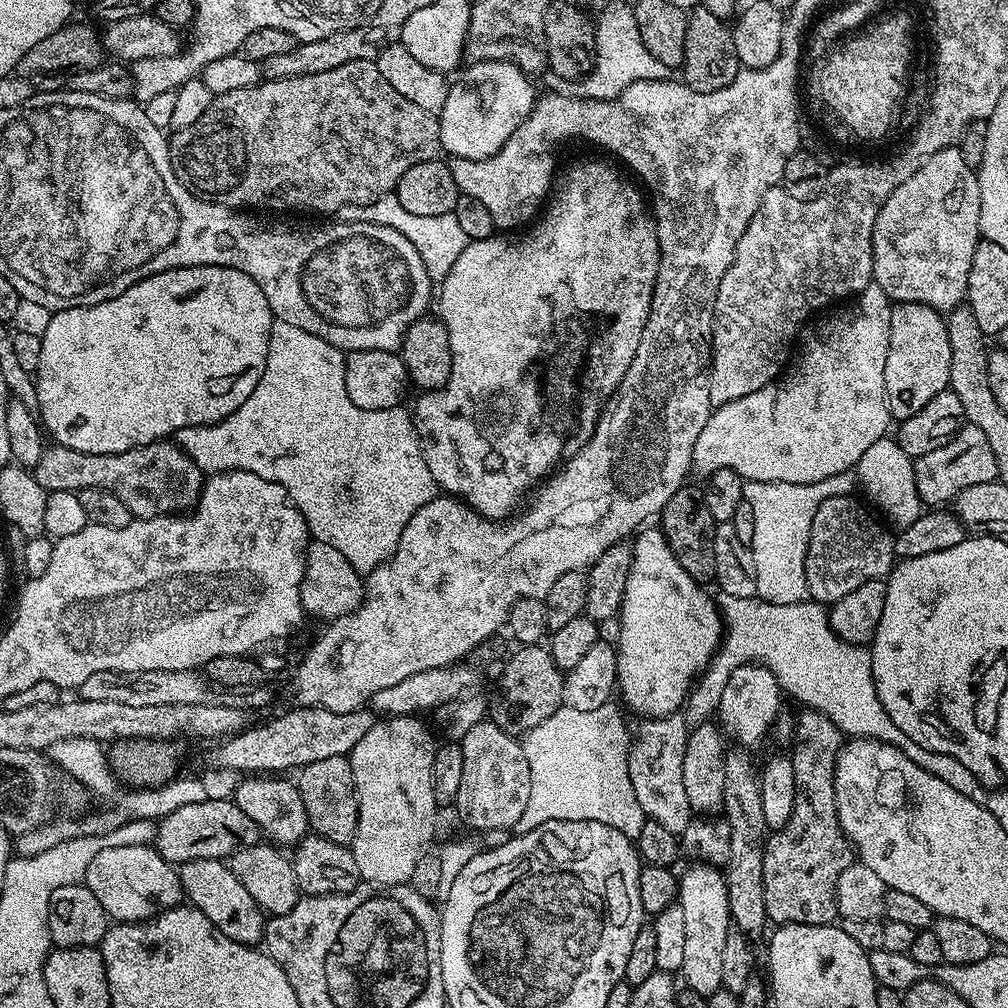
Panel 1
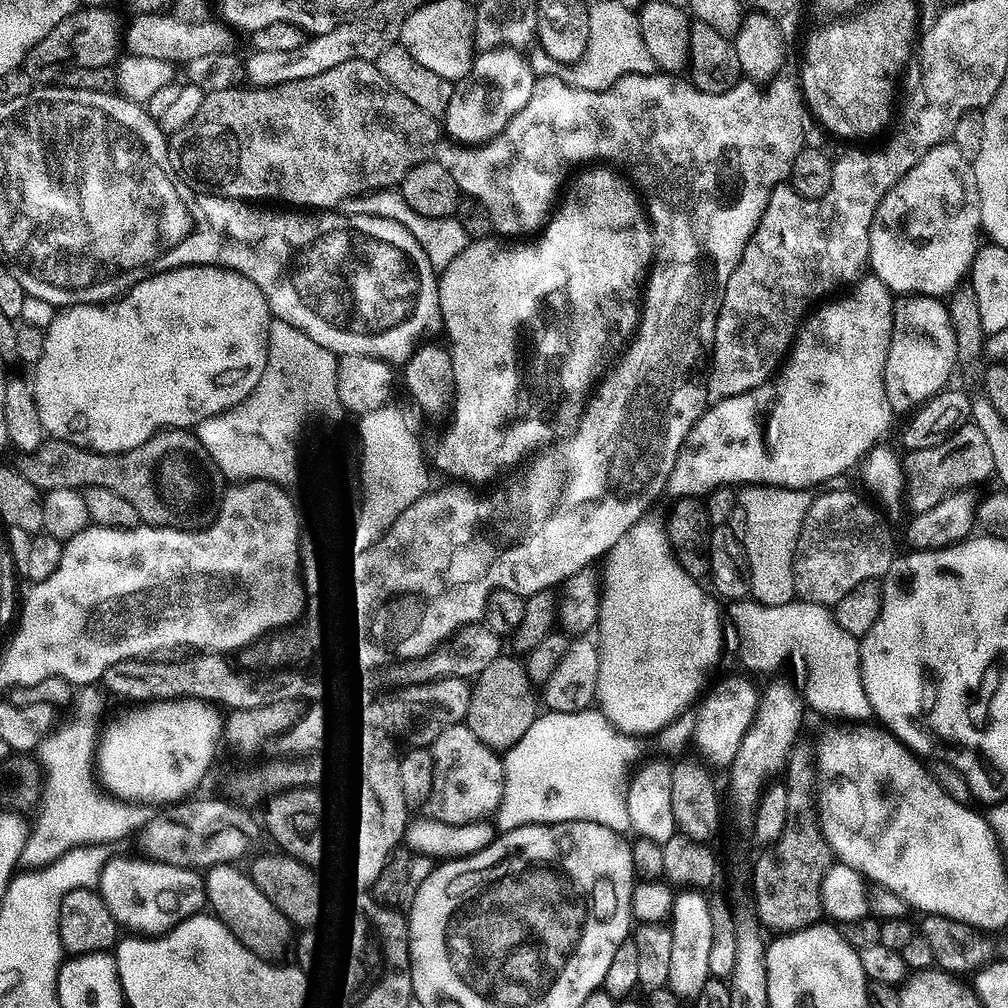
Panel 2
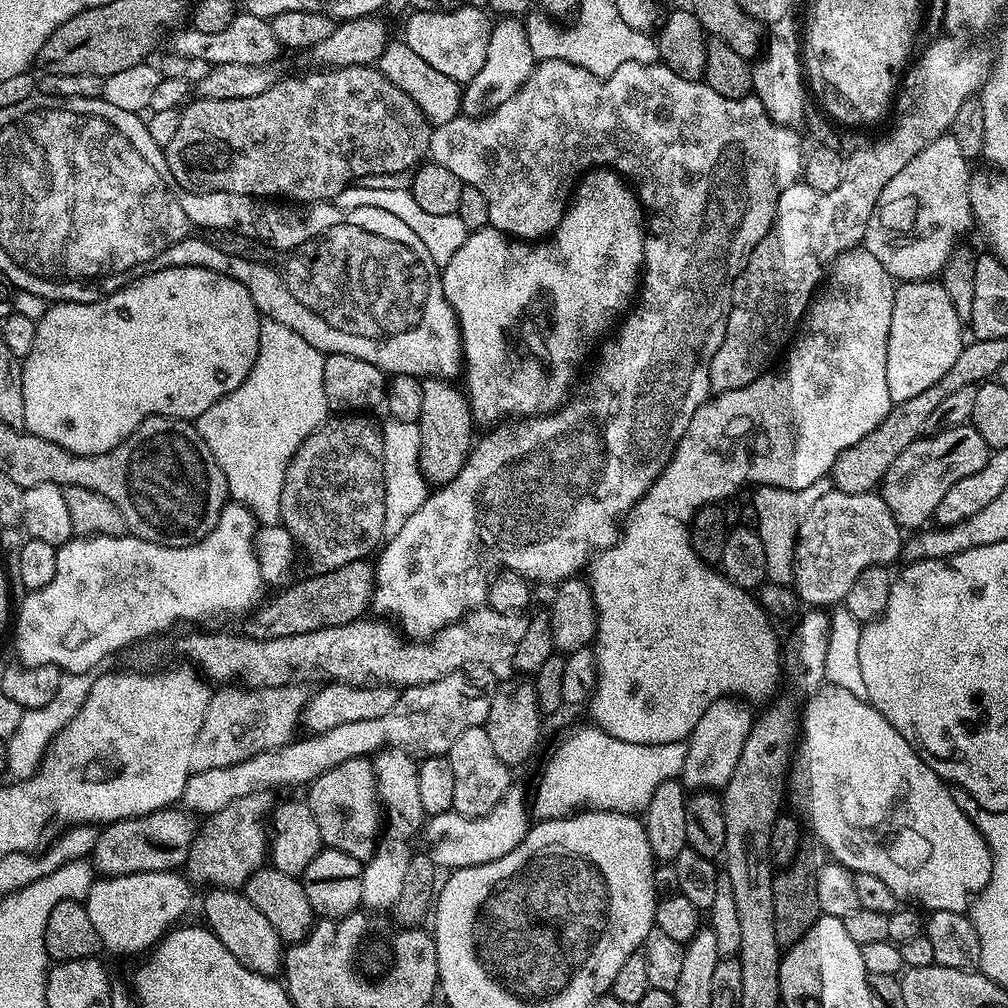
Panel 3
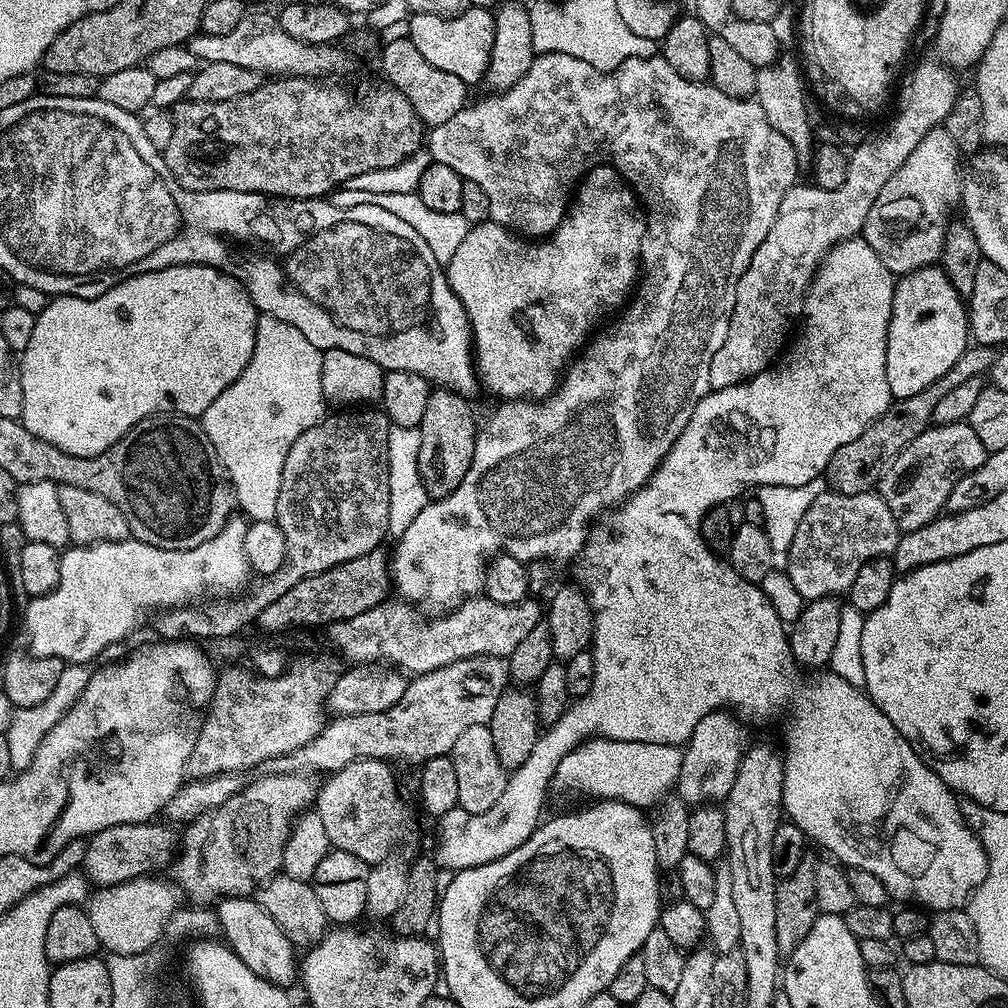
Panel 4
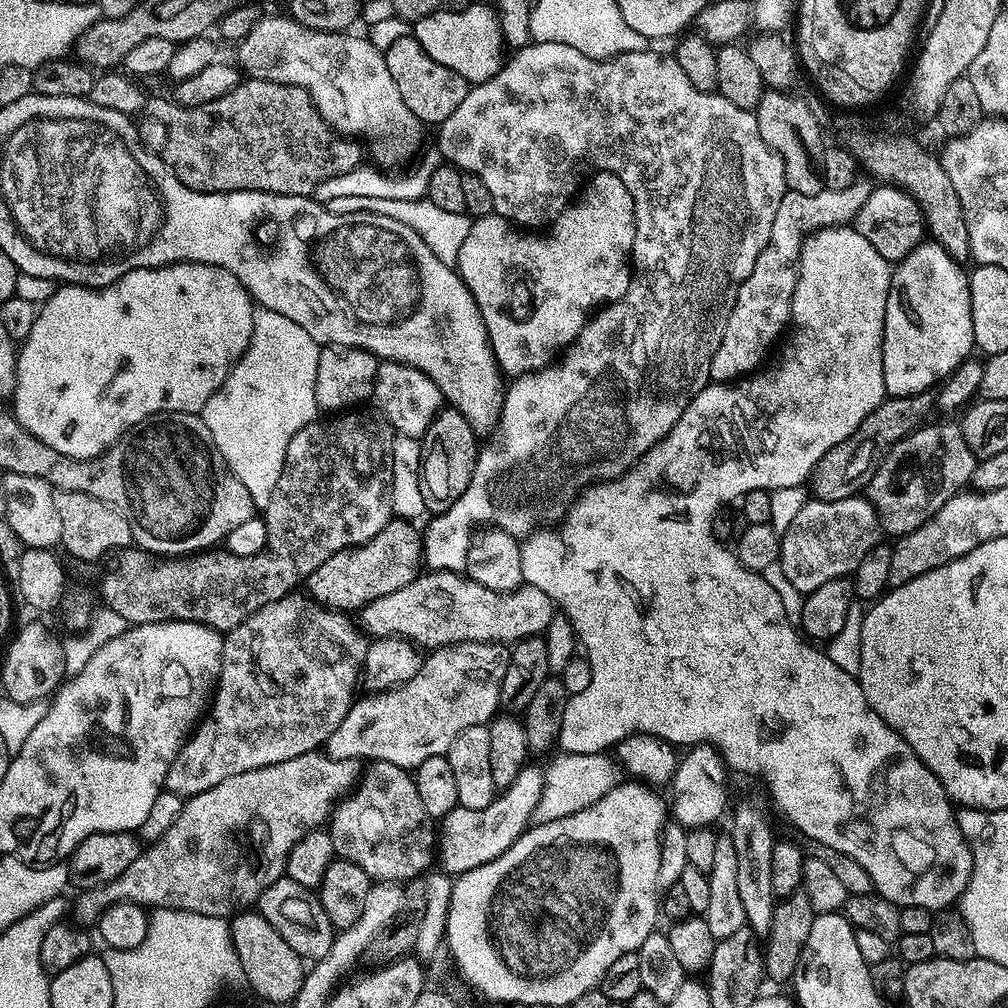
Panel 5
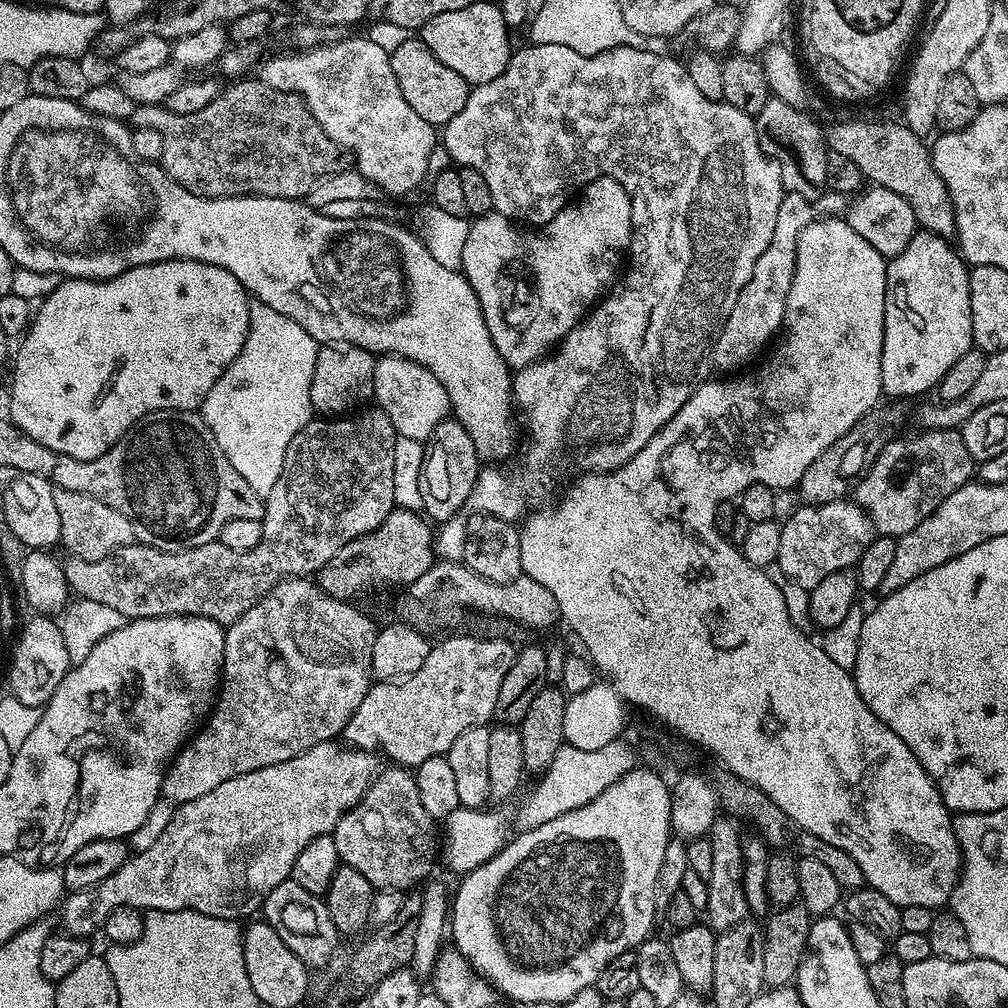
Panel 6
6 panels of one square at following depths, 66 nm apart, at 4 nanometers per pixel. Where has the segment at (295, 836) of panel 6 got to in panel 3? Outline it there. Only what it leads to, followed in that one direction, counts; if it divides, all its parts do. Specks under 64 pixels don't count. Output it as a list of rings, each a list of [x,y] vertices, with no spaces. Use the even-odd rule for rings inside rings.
[[[239,800],[207,817],[206,832],[197,837],[188,855],[187,867],[192,868],[193,881],[205,880],[208,886],[236,890],[246,884],[253,872],[265,867],[266,836],[264,840],[260,816],[250,805],[248,800]]]

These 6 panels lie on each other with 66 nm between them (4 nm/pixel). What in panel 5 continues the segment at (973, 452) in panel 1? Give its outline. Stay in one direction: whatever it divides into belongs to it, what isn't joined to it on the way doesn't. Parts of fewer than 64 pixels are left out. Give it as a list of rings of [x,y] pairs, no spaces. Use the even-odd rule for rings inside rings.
[[[925,423],[896,443],[877,467],[866,489],[867,499],[880,515],[883,531],[887,535],[889,532],[892,538],[918,530],[922,522],[938,514],[938,510],[971,481],[976,469],[978,457],[966,444],[959,423],[932,423]]]

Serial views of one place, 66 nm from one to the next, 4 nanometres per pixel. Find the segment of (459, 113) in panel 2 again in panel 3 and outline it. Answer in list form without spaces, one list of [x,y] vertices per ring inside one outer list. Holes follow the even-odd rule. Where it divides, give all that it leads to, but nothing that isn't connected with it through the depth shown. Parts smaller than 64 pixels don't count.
[[[504,18],[498,22],[492,27],[482,70],[478,70],[478,74],[468,81],[461,93],[461,113],[469,118],[481,118],[512,98],[528,80],[536,65],[523,23],[514,18]]]

